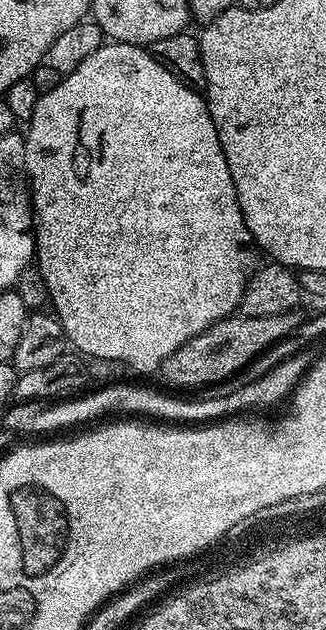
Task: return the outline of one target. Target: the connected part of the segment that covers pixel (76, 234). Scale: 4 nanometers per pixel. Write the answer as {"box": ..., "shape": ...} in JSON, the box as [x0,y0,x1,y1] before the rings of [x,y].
{"box":[23,42,257,374],"shape":[[[104,42],[100,47],[93,51],[81,64],[71,73],[64,75],[57,86],[53,86],[53,90],[42,93],[37,102],[37,110],[33,110],[33,118],[26,121],[25,135],[23,136],[23,145],[25,146],[25,166],[29,177],[29,187],[31,189],[31,207],[33,209],[33,231],[35,234],[35,260],[41,275],[43,275],[43,285],[47,288],[46,299],[49,301],[50,307],[53,309],[54,315],[58,316],[61,326],[67,335],[68,345],[79,352],[84,352],[87,356],[92,356],[95,360],[111,360],[116,365],[120,365],[121,361],[128,360],[129,364],[135,364],[132,373],[143,374],[144,372],[158,373],[162,369],[165,358],[169,358],[169,354],[173,354],[173,350],[177,350],[185,342],[189,342],[197,334],[201,334],[209,326],[213,326],[219,320],[226,320],[238,309],[243,291],[247,289],[247,283],[251,280],[253,273],[256,271],[255,252],[257,253],[257,245],[252,240],[249,230],[245,226],[245,218],[241,214],[241,206],[237,202],[237,190],[233,178],[229,174],[229,162],[225,158],[225,150],[221,146],[221,138],[217,134],[217,126],[213,122],[213,118],[207,109],[207,101],[200,93],[194,92],[189,86],[185,86],[181,82],[177,82],[177,78],[173,78],[173,74],[169,74],[169,70],[165,70],[165,66],[161,66],[161,62],[157,62],[157,58],[153,58],[150,51],[146,47],[138,44],[120,44],[118,42]]]}

